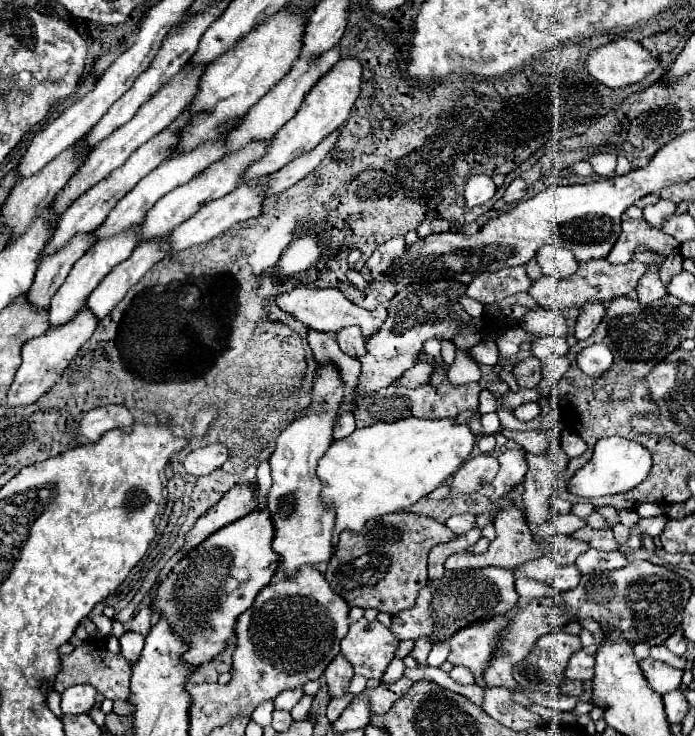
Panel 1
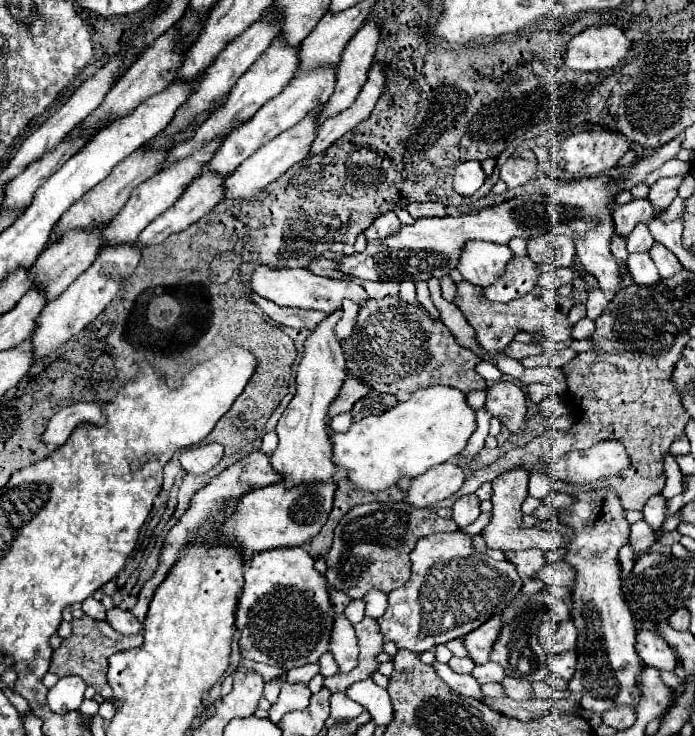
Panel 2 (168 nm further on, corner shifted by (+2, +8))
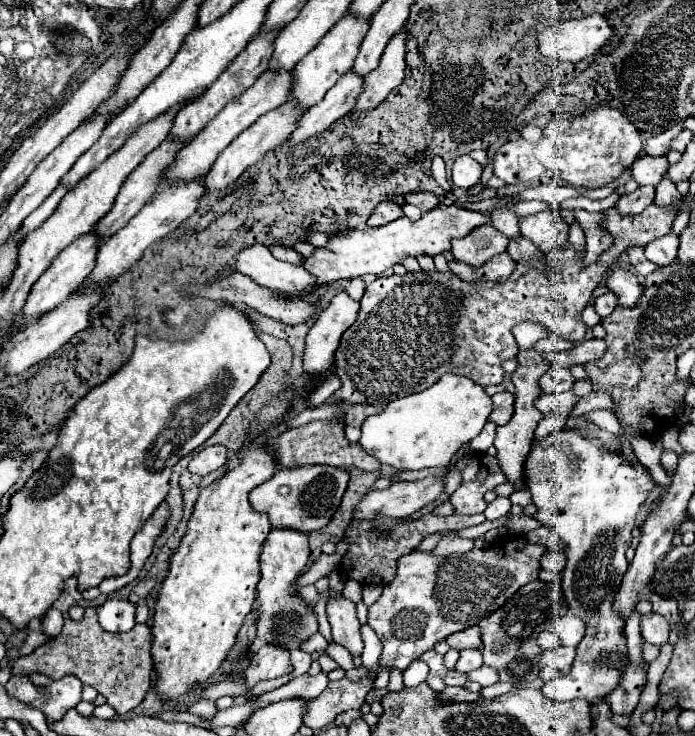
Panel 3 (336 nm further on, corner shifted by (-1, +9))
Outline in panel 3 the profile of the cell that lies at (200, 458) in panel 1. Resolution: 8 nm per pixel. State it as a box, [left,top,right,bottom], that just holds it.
[188,445,226,475]

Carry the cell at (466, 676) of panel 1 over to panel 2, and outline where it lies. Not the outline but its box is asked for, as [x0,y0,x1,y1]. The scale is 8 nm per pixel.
[449,658,475,674]

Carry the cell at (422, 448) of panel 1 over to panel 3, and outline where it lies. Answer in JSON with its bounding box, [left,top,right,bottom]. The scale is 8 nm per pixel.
[360,375,492,471]

